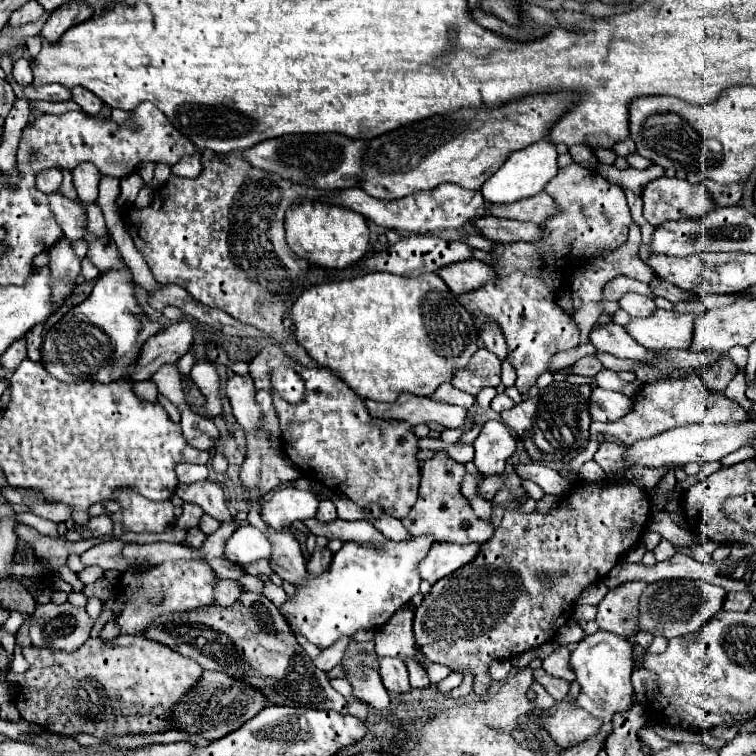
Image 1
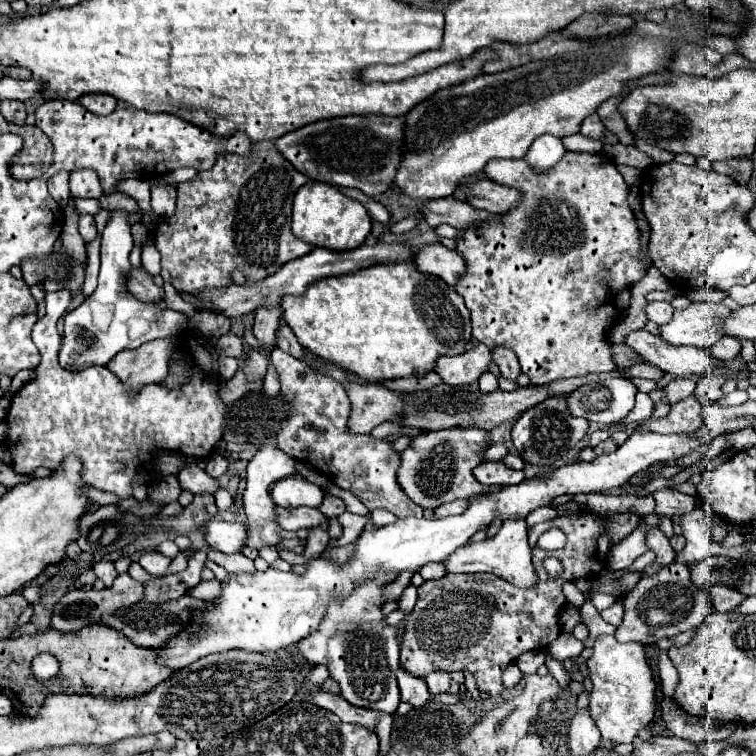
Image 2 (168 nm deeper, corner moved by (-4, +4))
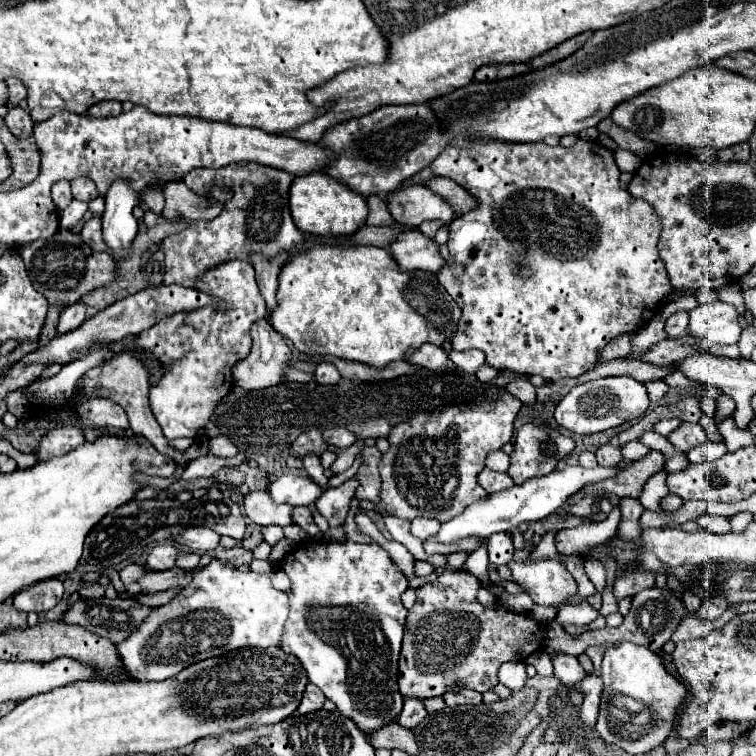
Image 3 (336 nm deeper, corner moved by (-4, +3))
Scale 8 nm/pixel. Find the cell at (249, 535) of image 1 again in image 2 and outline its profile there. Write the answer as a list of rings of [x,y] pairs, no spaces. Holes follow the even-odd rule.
[[[213,521],[207,525],[205,541],[221,553],[241,553],[245,549],[245,541],[247,541],[247,525]]]

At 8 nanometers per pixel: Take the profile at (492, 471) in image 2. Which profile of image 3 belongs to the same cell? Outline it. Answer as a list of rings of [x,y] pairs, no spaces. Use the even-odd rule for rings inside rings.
[[[485,468],[481,474],[479,474],[479,484],[489,492],[499,492],[501,488],[511,488],[513,486],[513,480],[505,474],[505,472],[495,472],[495,470],[489,470]]]

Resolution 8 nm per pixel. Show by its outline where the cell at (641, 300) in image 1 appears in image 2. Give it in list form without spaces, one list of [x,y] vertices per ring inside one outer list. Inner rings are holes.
[[[649,301],[647,307],[645,307],[645,313],[647,313],[647,319],[657,323],[657,325],[663,325],[671,319],[673,315],[673,307],[665,301]]]

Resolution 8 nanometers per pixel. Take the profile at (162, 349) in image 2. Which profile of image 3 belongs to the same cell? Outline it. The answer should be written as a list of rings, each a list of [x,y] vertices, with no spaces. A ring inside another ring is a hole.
[[[129,352],[117,354],[117,356],[113,356],[113,360],[109,360],[109,364],[101,364],[101,368],[91,368],[89,372],[85,372],[85,376],[81,376],[81,384],[77,384],[77,388],[75,388],[75,396],[101,396],[101,398],[109,398],[115,404],[119,404],[127,412],[131,430],[135,434],[143,434],[161,454],[171,456],[181,464],[183,454],[179,450],[173,450],[167,444],[167,438],[163,436],[161,426],[157,424],[157,420],[149,408],[147,392],[149,392],[147,368],[137,358],[133,358]]]

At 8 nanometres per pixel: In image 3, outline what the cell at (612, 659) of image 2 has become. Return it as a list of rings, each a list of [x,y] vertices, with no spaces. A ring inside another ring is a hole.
[[[621,642],[605,652],[601,664],[603,694],[595,730],[607,744],[617,744],[629,754],[647,754],[661,746],[675,726],[677,712],[687,698],[683,682],[673,678],[661,658],[631,642]]]

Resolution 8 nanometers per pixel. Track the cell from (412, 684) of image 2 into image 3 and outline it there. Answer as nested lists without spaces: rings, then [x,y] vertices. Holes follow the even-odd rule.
[[[405,698],[405,706],[403,706],[403,712],[399,716],[399,724],[403,728],[415,728],[417,724],[421,724],[421,720],[427,716],[425,708],[423,708],[423,702],[421,700],[415,700],[415,698]]]

